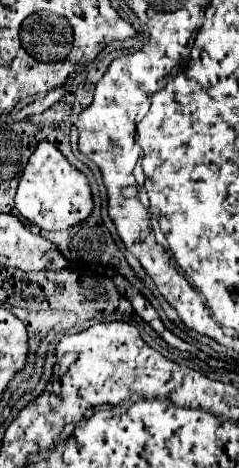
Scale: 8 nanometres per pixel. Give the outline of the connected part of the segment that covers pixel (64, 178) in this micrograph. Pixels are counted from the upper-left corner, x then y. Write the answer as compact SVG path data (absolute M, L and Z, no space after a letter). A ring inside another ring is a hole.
M40 141L34 153L30 155L28 165L24 167L22 177L18 181L16 203L18 203L20 215L28 223L38 225L47 231L66 230L74 223L86 219L94 209L88 179L78 169L74 169L66 161L66 157L48 141ZM45 215L50 215L52 220Z

